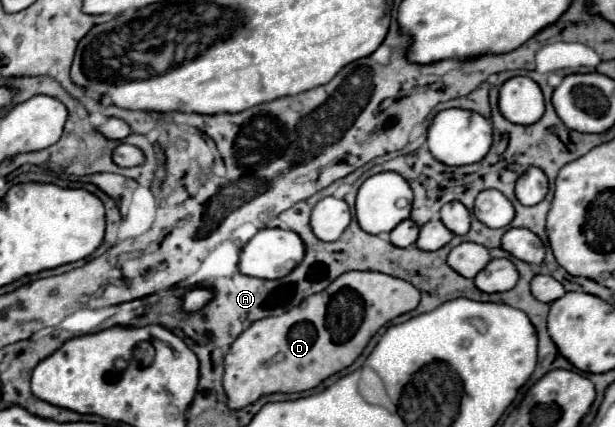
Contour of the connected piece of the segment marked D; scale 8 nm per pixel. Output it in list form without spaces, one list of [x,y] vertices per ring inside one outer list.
[[[347,271],[345,275],[337,277],[325,291],[311,295],[309,299],[303,299],[303,303],[293,307],[291,311],[277,317],[265,317],[255,321],[233,341],[229,353],[225,355],[223,387],[229,399],[229,407],[241,409],[267,393],[299,393],[317,387],[331,375],[349,367],[363,353],[369,339],[385,323],[389,323],[391,319],[403,313],[413,311],[419,305],[419,297],[421,293],[411,283],[405,283],[403,279],[385,273],[375,273],[375,271],[369,273]]]

